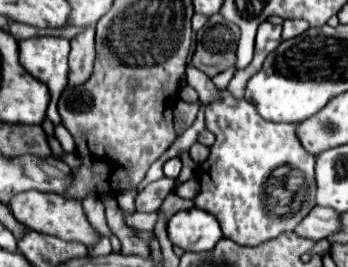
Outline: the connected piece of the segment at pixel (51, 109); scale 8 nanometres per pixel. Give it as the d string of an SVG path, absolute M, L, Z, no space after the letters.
M60 36L20 40L20 64L50 90L47 117L54 125L62 123L57 104L62 90L68 84L68 52L70 42Z

